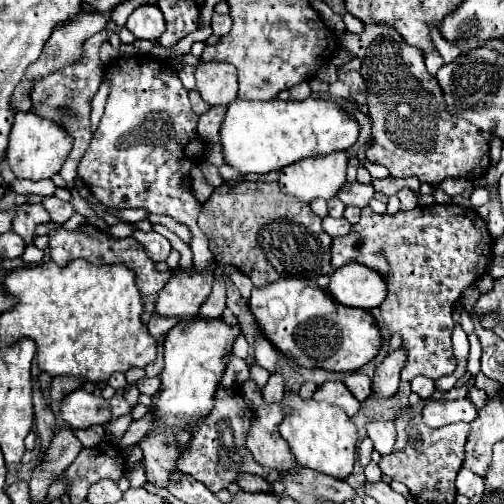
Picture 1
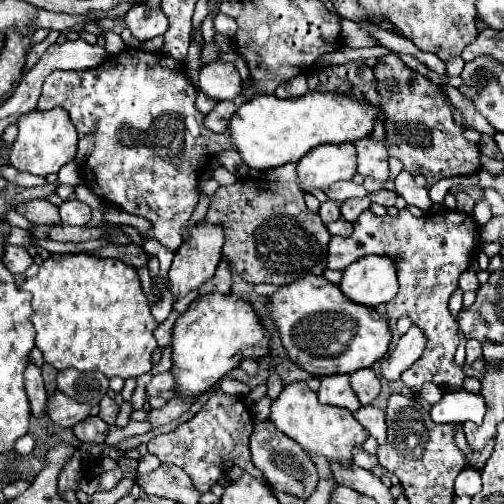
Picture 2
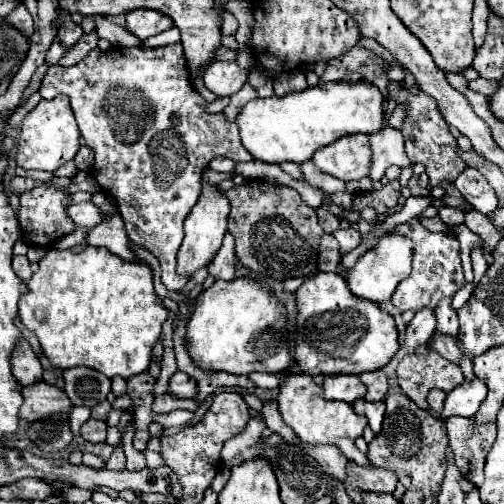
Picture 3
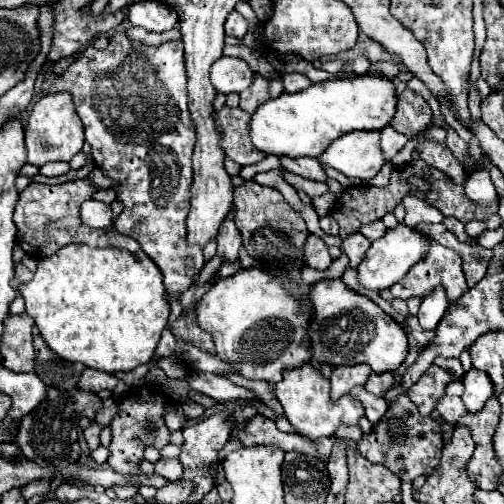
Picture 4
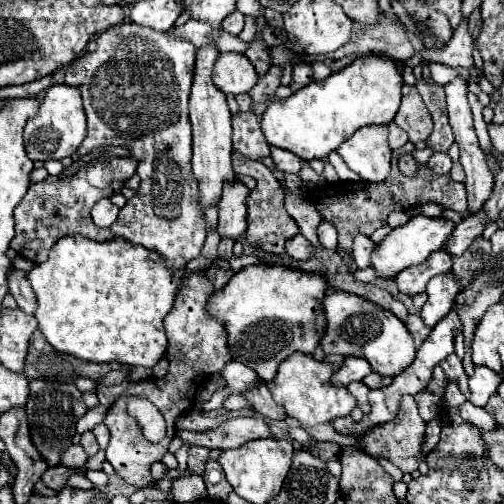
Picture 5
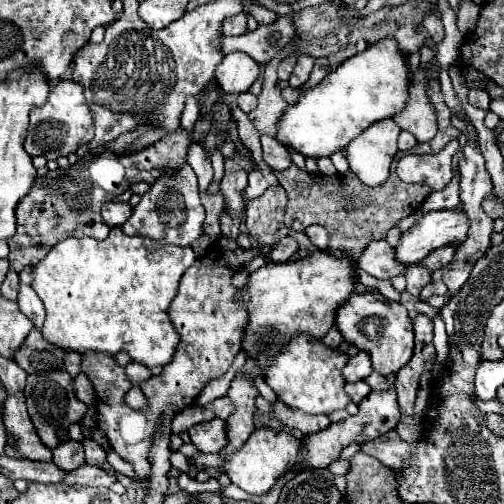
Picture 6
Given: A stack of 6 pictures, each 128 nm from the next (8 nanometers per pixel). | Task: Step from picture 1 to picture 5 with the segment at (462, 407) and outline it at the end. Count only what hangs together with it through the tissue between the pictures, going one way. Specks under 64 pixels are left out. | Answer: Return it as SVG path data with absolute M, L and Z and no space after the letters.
M478 366L474 370L474 376L470 376L470 402L474 406L486 406L488 398L496 392L496 388L500 386L500 380L502 376L500 374L494 374L490 368L484 368L484 366Z

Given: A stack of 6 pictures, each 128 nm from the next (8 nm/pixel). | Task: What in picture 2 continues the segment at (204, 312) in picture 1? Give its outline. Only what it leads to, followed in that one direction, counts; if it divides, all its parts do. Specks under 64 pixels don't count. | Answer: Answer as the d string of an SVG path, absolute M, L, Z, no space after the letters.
M220 262L220 264L218 264L214 280L218 280L218 282L214 284L214 290L212 290L212 292L230 294L230 284L232 284L232 278L230 278L230 266L228 266L226 262Z

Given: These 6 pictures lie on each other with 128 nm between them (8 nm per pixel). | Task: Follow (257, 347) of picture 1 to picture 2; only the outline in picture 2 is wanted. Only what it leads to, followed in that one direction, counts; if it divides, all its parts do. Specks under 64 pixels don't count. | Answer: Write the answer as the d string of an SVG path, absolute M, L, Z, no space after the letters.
M270 372L270 378L268 378L268 396L270 396L272 400L276 400L278 394L280 394L280 390L282 390L282 380L280 380L280 376L278 376L276 372Z

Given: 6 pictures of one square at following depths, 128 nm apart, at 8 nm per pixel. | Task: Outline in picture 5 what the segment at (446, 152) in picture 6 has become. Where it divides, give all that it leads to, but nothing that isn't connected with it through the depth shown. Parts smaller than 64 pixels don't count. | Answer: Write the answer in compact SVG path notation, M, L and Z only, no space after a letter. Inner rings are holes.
M434 152L426 164L428 164L436 174L448 174L450 168L452 168L452 160L450 160L450 156L448 156L446 152ZM411 154L401 156L398 161L400 171L408 177L415 176L420 165Z

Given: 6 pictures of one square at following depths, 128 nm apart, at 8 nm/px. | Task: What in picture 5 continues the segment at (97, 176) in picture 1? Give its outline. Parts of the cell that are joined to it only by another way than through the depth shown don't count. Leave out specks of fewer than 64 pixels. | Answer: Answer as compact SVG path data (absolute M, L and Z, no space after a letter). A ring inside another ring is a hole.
M118 24L108 28L96 38L96 52L82 52L64 74L64 82L68 86L76 86L82 92L84 110L88 118L88 134L78 146L78 152L88 154L100 146L124 146L130 156L138 160L136 174L140 176L140 188L136 196L126 202L120 210L118 220L110 226L110 230L132 242L140 244L148 250L158 252L168 268L174 272L184 268L190 260L200 256L204 240L206 240L206 224L204 216L196 216L196 178L190 168L190 124L188 124L188 92L192 84L192 64L196 46L186 40L168 38L164 32L156 32L152 28L136 26L136 24ZM238 112L232 115L231 123L234 128L234 152L240 152L250 160L270 156L270 146L260 132L260 122L254 112ZM120 118L128 118L130 124L118 124Z

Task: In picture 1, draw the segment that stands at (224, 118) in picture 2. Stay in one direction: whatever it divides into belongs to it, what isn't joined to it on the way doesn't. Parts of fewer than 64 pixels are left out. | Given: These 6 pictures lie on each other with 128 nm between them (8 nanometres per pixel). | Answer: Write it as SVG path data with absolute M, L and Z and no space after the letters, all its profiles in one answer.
M214 106L208 112L204 112L198 120L198 136L206 144L218 144L218 130L222 126L226 114L226 106Z

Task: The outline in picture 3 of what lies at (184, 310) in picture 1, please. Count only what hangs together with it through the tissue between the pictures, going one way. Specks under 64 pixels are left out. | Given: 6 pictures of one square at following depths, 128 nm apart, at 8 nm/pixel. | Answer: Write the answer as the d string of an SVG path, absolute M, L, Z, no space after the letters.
M202 186L202 194L198 204L192 208L192 212L188 214L186 222L184 222L184 240L182 246L178 250L178 268L176 274L178 276L192 276L196 270L206 268L212 258L216 256L216 252L222 246L222 238L226 232L226 220L228 220L228 212L230 212L230 204L224 196L220 196L220 192L216 190L216 186Z

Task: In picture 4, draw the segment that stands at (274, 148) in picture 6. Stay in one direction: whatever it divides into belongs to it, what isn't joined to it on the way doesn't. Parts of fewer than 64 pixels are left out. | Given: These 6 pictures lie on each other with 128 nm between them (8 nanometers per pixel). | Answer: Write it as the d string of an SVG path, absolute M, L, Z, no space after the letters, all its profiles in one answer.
M280 158L282 166L298 176L304 176L308 180L316 180L316 182L328 182L328 176L324 172L324 168L320 166L320 162L316 158Z

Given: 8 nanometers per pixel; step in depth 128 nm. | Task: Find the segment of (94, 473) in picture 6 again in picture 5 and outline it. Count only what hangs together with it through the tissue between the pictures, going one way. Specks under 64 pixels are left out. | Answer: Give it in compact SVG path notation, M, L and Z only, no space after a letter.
M56 466L56 468L48 468L44 474L42 474L42 482L48 486L48 488L52 488L52 490L60 490L64 484L66 484L66 480L68 480L68 476L72 474L74 470L70 470L70 468L66 468L66 466Z

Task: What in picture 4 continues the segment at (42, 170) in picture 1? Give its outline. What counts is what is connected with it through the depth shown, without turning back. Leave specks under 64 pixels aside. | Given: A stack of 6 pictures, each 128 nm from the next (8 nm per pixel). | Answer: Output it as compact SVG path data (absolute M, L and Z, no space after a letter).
M68 92L42 96L34 104L26 122L26 150L28 150L26 162L38 168L44 166L46 162L70 162L70 158L82 150L82 144L84 144L84 128Z

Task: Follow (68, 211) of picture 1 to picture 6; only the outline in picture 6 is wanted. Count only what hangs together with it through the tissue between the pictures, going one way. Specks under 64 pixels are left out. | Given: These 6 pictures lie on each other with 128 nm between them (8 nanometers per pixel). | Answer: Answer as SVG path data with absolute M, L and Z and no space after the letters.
M108 202L102 206L102 220L114 228L114 226L120 226L124 224L124 218L128 218L132 212L132 206L130 204L122 204L122 202Z

